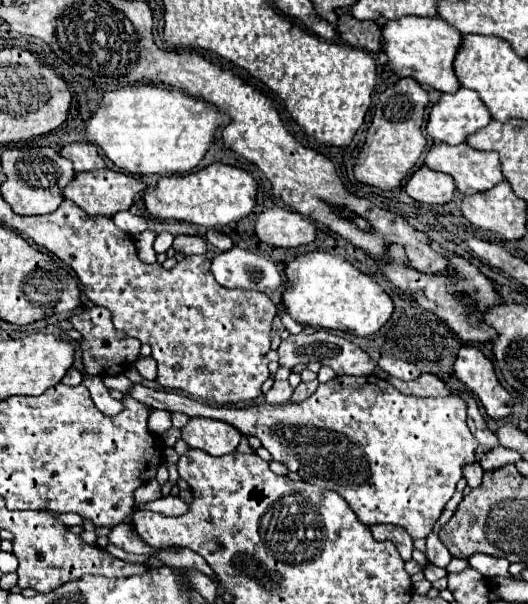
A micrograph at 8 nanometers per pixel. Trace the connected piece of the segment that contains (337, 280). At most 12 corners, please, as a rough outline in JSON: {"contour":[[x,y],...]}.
{"contour":[[338,255],[286,265],[284,311],[300,325],[376,333],[390,295]]}

